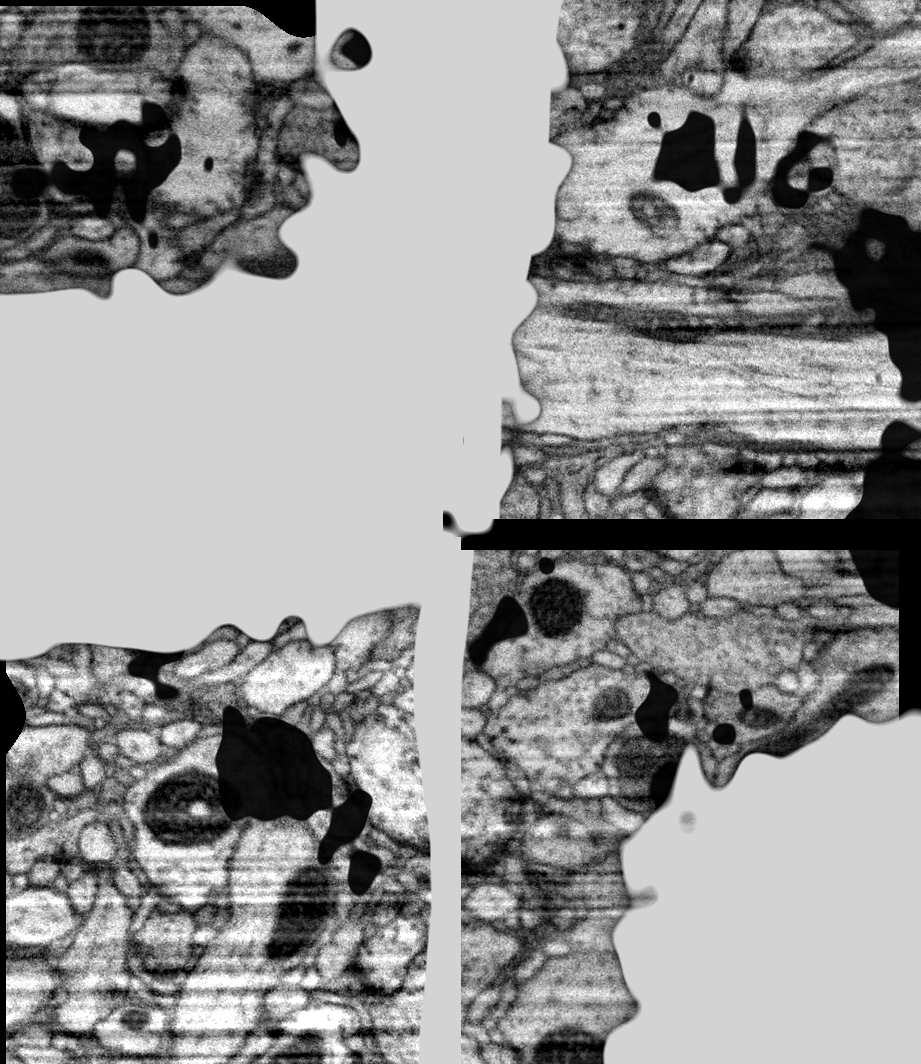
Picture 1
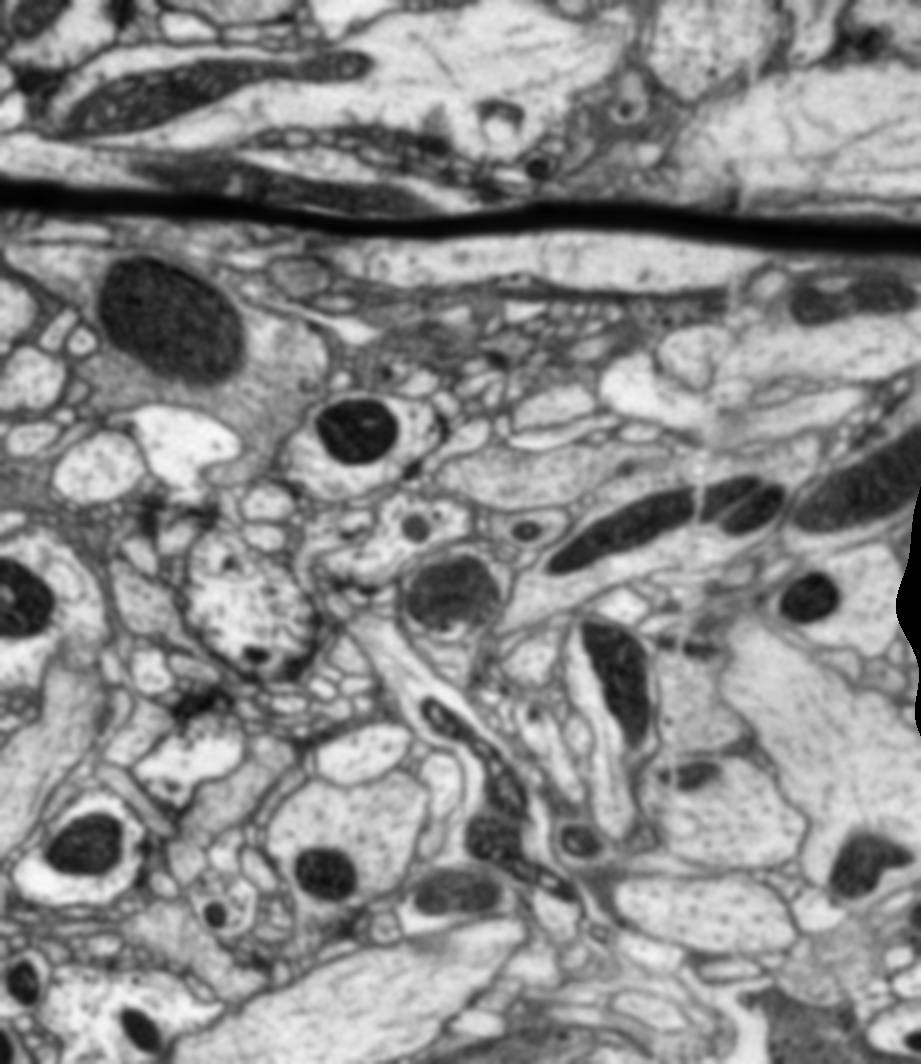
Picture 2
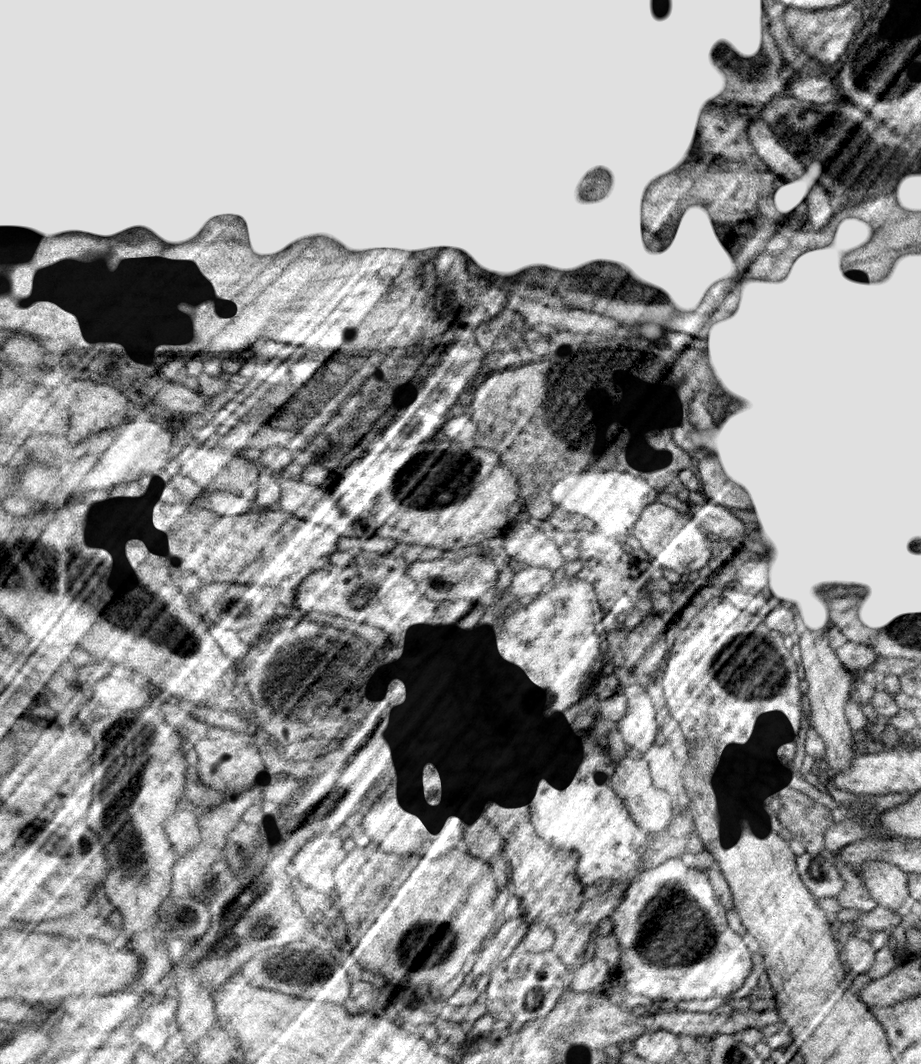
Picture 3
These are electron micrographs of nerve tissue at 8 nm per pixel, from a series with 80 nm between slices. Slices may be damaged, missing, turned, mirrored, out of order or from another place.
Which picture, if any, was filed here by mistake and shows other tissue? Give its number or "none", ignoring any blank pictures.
none

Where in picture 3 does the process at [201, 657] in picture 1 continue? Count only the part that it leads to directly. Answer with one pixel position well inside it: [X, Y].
[715, 519]

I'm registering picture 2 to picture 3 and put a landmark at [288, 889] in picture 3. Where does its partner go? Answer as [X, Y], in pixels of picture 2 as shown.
[470, 803]

